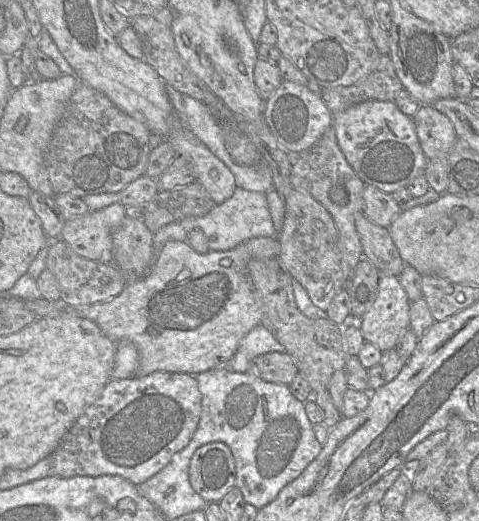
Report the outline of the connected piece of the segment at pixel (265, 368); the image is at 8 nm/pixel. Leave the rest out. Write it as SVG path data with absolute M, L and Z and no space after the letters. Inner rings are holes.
M269 352L258 356L249 372L260 379L289 385L298 374L294 360L287 353Z

